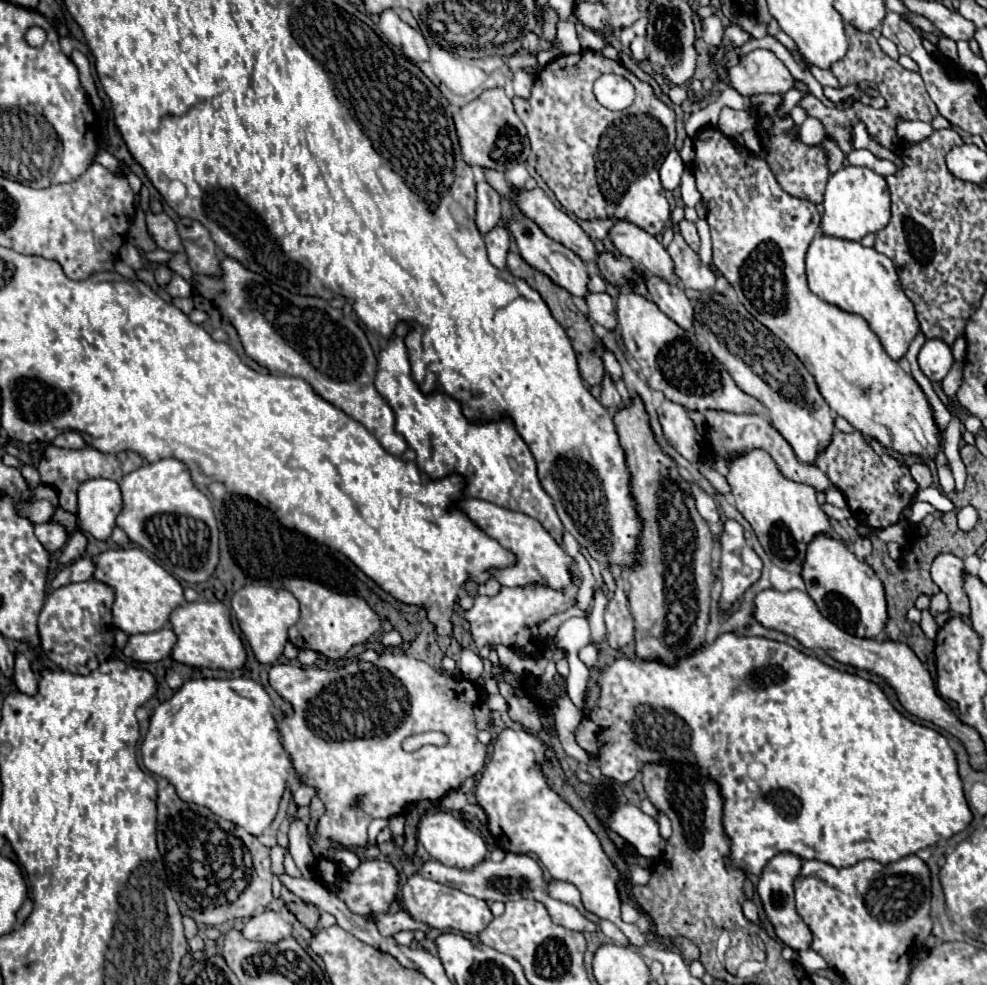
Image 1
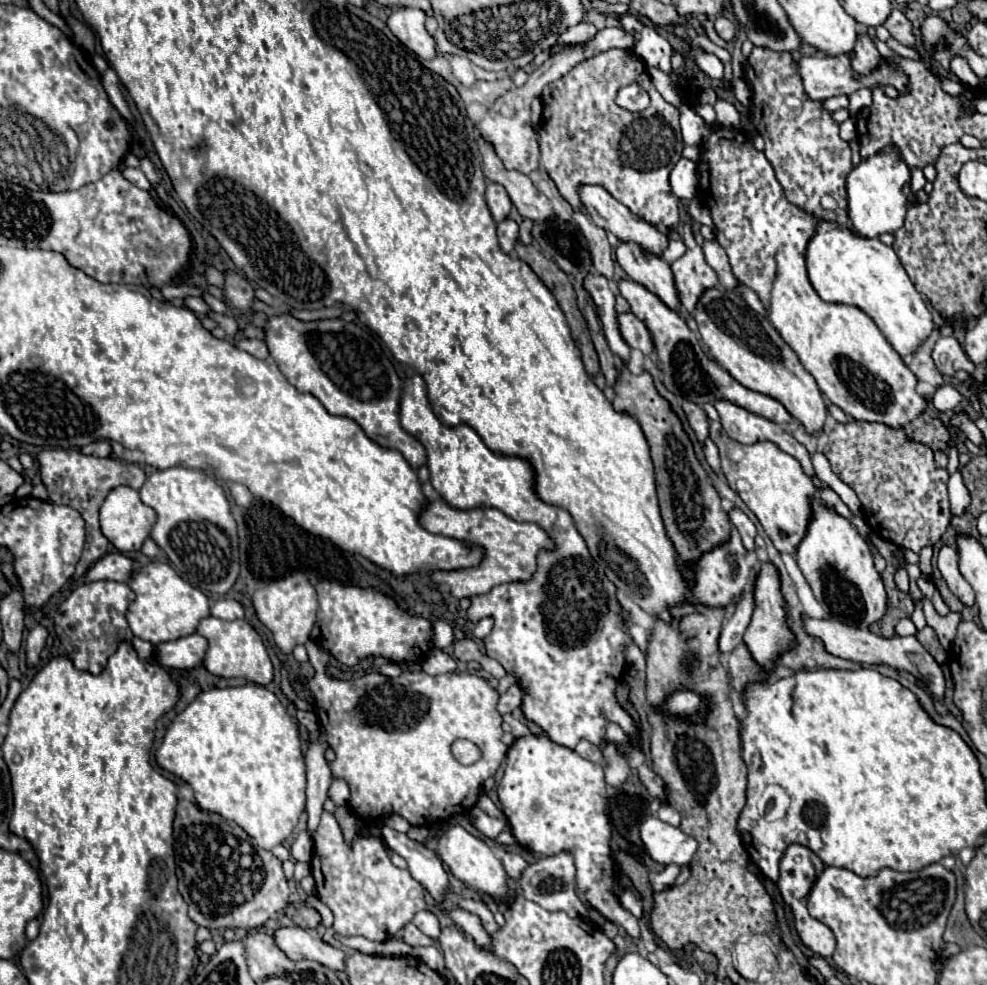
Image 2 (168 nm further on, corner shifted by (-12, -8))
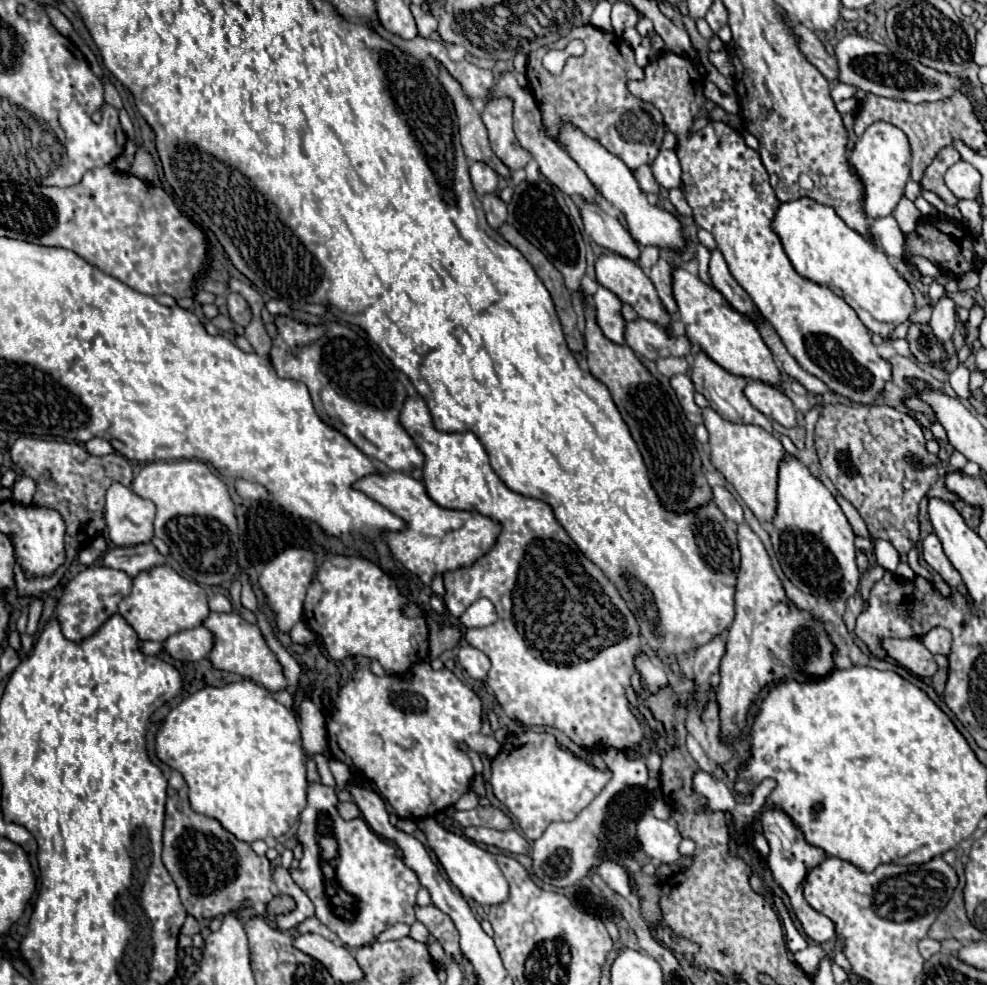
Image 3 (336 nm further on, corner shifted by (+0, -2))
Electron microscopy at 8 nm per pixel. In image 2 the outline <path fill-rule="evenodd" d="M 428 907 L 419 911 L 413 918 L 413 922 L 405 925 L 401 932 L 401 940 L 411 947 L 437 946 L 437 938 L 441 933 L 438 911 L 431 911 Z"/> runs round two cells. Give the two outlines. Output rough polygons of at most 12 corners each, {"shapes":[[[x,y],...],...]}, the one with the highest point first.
{"shapes":[[[428,907],[413,918],[414,925],[437,940],[441,933],[438,911]],[[414,922],[405,925],[400,938],[411,947],[438,945]]]}

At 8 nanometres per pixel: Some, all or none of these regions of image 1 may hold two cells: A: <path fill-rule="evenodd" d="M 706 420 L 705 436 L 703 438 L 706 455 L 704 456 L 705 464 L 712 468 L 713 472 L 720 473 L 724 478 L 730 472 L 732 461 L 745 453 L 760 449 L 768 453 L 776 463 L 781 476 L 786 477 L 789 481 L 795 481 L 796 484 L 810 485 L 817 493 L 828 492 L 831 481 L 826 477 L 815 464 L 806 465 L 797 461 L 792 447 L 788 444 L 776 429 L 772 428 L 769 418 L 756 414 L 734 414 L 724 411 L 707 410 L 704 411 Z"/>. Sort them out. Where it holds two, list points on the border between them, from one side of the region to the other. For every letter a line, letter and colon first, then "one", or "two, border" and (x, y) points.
A: one

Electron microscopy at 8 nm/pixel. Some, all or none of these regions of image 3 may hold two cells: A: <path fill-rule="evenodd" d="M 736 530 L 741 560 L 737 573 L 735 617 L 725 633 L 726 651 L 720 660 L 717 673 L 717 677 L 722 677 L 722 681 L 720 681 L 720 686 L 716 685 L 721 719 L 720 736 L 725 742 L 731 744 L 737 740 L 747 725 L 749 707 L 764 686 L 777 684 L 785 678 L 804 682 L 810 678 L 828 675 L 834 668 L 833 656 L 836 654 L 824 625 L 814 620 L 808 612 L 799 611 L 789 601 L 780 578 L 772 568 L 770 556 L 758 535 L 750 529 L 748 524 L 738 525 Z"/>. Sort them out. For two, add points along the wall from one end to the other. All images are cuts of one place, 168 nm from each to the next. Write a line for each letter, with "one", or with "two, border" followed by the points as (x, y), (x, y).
A: one

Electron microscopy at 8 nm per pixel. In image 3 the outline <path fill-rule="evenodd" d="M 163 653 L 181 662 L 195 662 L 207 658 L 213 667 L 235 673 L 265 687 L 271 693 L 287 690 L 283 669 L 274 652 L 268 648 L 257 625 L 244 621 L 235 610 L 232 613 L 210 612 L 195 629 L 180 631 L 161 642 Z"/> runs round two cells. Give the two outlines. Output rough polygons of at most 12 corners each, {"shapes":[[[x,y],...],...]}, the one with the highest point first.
{"shapes":[[[237,610],[210,612],[213,667],[273,694],[282,666],[257,625]],[[206,627],[180,631],[161,642],[181,662],[208,658],[213,635]]]}

